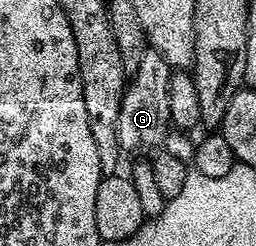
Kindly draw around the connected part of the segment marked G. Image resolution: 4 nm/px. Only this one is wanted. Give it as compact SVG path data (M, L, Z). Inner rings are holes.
M148 48L144 52L144 56L140 56L140 68L136 68L136 72L129 79L125 92L122 93L122 103L120 104L120 120L118 121L118 124L116 126L118 144L119 144L119 147L121 147L123 151L125 151L125 153L126 153L126 150L130 154L138 154L141 152L141 150L151 149L150 151L153 151L155 148L158 148L158 147L153 148L153 146L160 145L161 142L165 140L166 133L168 132L171 133L172 127L170 125L170 113L168 112L168 84L170 83L171 73L172 73L172 68L164 60L164 56L160 56L159 54L157 54L155 50L151 50Z

